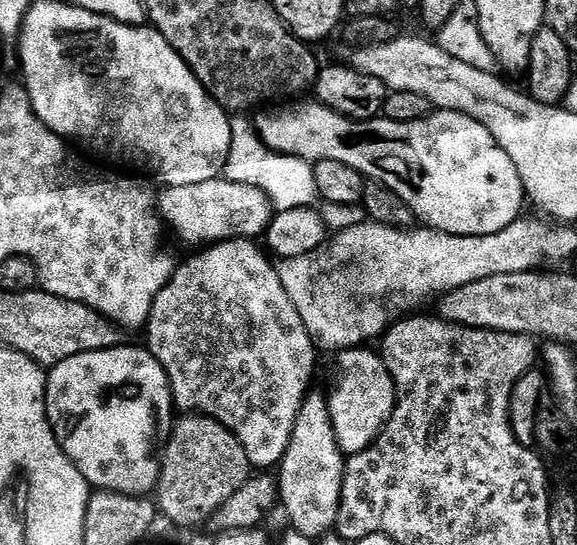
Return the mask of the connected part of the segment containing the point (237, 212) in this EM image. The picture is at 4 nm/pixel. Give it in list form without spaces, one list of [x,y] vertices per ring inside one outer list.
[[[224,176],[206,180],[194,187],[196,194],[208,194],[208,198],[194,196],[170,207],[164,213],[167,225],[179,238],[190,243],[217,244],[221,241],[254,240],[265,235],[274,217],[274,205],[259,186],[233,182]]]

